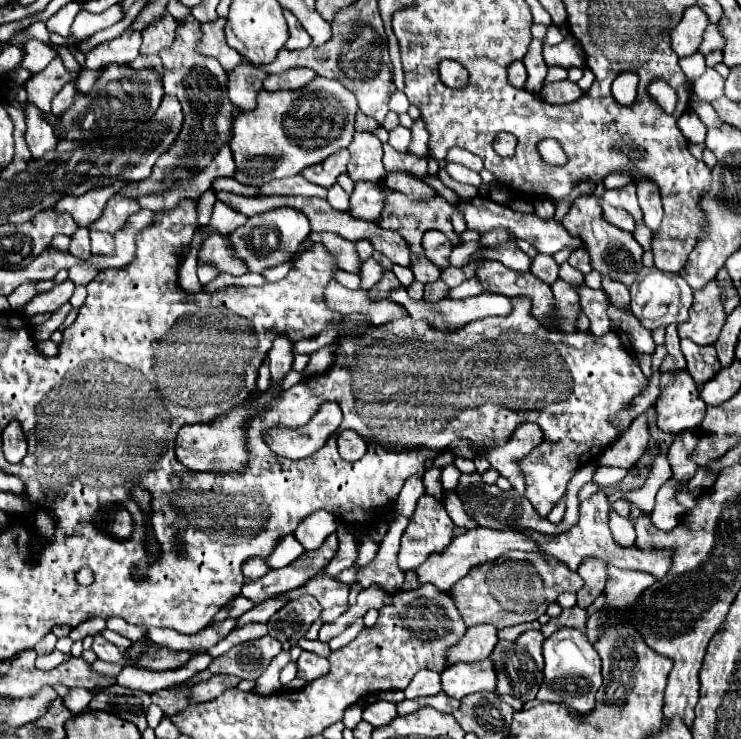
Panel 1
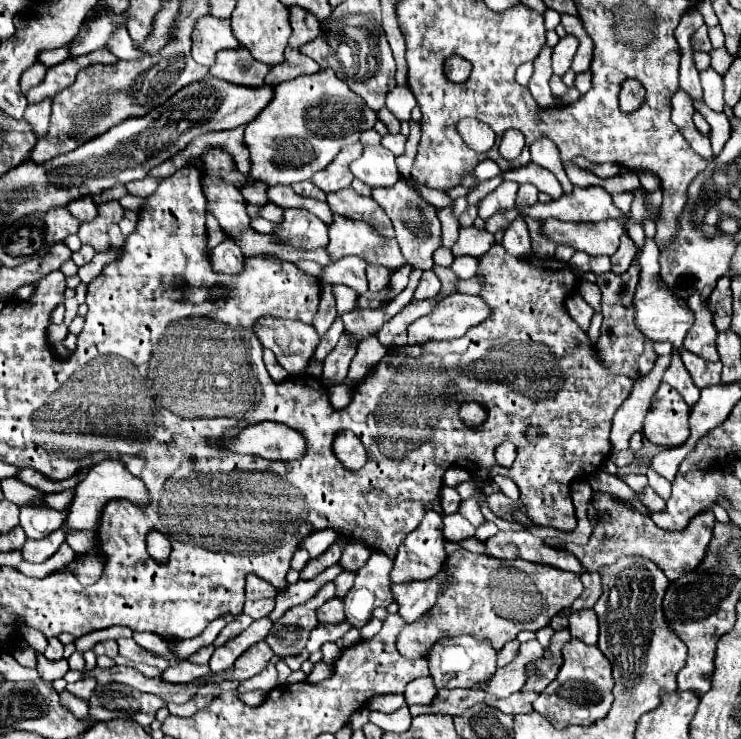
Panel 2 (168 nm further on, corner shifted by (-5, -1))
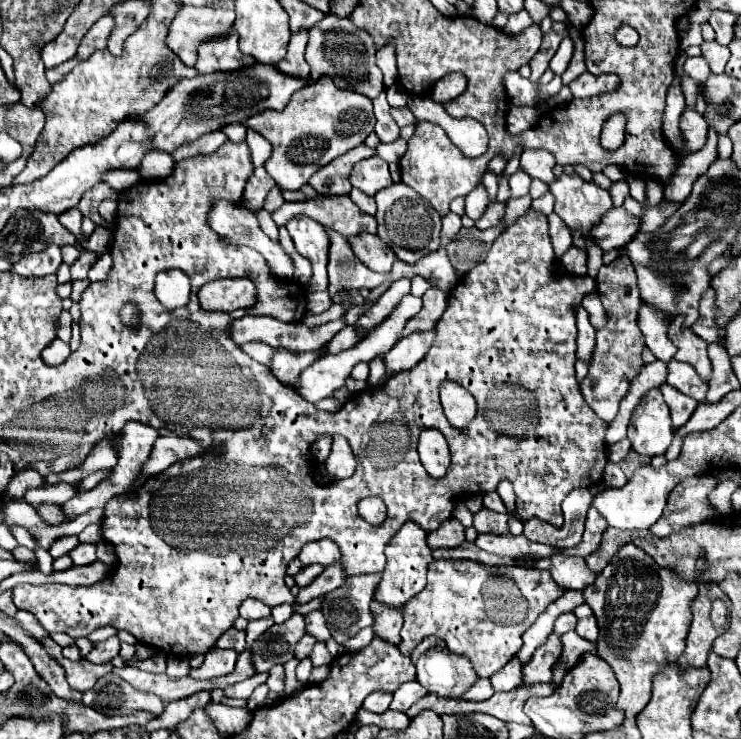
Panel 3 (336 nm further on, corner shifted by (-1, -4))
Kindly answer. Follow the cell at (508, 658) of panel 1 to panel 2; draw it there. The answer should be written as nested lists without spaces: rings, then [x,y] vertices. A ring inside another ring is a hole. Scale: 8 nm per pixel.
[[[561,630],[561,632],[555,632],[553,638],[551,638],[551,648],[545,650],[545,658],[541,662],[535,662],[527,668],[527,684],[525,684],[525,692],[527,690],[535,690],[535,692],[541,692],[545,690],[557,676],[559,668],[561,668],[561,662],[563,662],[563,656],[561,656],[561,648],[563,644],[567,644],[571,640],[571,634],[569,630]]]

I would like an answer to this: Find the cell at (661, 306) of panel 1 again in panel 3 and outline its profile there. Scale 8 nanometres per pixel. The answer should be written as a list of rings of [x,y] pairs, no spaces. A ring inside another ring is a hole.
[[[642,305],[639,309],[638,326],[645,335],[645,345],[661,361],[673,359],[677,347],[669,339],[669,317],[652,305]]]

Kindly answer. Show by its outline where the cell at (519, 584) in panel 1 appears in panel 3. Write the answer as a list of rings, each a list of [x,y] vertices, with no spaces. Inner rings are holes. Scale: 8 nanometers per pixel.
[[[435,559],[429,565],[427,587],[413,597],[413,601],[405,603],[405,623],[401,629],[401,643],[397,645],[401,653],[409,655],[425,637],[435,635],[443,639],[453,653],[465,653],[479,677],[491,677],[499,671],[523,645],[521,635],[535,623],[535,619],[553,603],[557,601],[565,589],[561,589],[553,577],[541,569],[525,569],[519,565],[507,567],[487,567],[479,561],[469,559]]]

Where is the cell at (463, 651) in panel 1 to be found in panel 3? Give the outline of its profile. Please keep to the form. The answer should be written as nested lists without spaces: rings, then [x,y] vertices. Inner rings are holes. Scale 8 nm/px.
[[[433,647],[417,661],[417,681],[441,697],[461,697],[479,677],[467,655]]]

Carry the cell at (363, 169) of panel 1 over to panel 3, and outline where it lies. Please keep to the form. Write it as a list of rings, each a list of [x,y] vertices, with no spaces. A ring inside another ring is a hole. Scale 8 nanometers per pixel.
[[[377,155],[367,157],[367,159],[359,161],[357,165],[353,165],[349,181],[353,187],[361,189],[367,195],[375,195],[377,191],[381,191],[393,183],[387,163],[381,161],[381,157],[377,157]]]

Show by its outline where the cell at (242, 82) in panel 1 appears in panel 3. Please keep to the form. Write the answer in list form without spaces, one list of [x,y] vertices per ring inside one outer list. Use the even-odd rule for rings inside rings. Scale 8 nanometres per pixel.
[[[233,31],[225,39],[217,39],[217,41],[209,41],[201,45],[195,69],[199,75],[217,73],[217,71],[229,73],[243,67],[251,67],[253,63],[255,63],[253,57],[247,57],[241,53],[237,43],[237,33]]]

